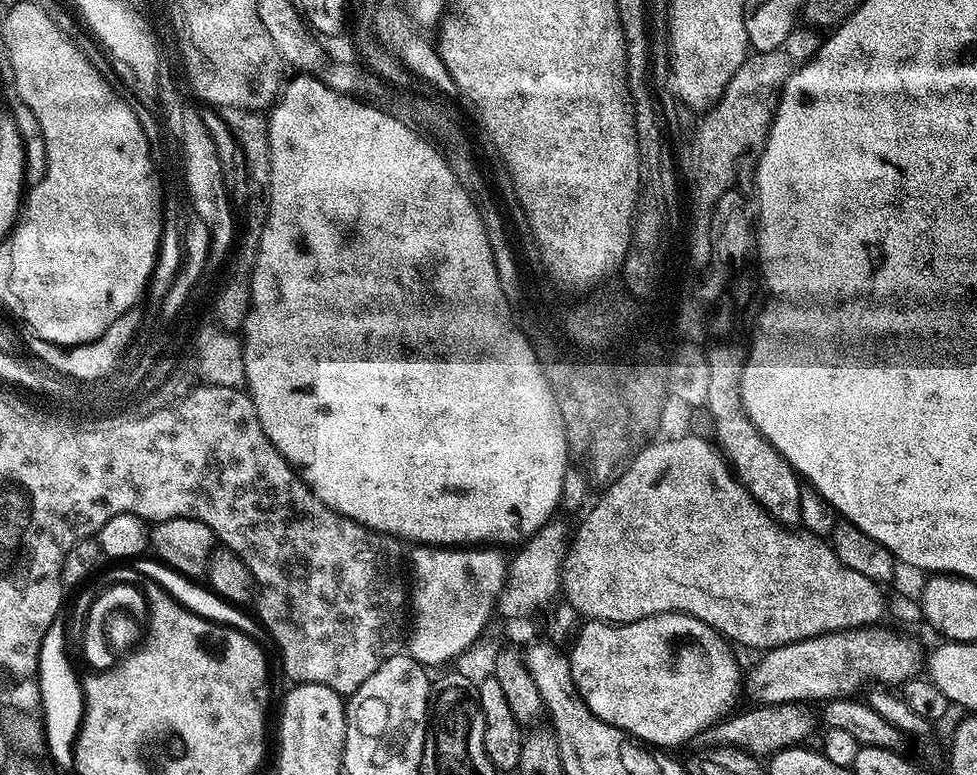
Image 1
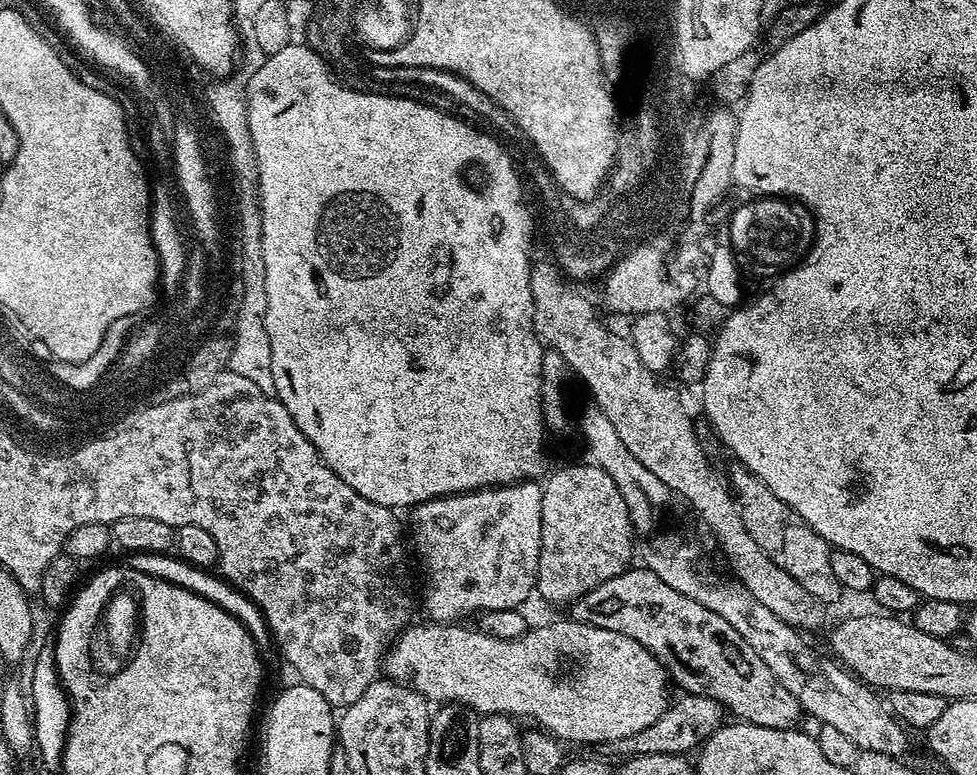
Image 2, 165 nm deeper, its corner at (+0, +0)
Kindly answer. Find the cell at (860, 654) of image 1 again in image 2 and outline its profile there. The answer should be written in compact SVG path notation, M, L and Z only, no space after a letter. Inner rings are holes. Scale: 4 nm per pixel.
M687 694L679 697L681 700L669 703L665 708L664 713L658 718L658 722L654 722L650 726L646 726L646 730L638 730L638 734L630 734L630 738L622 738L621 740L610 740L603 745L602 752L608 758L629 758L632 756L645 756L653 752L654 754L674 754L679 756L681 754L688 754L699 749L700 745L705 740L709 740L716 733L726 720L726 709L720 705L714 698L706 698L705 696L690 696Z

